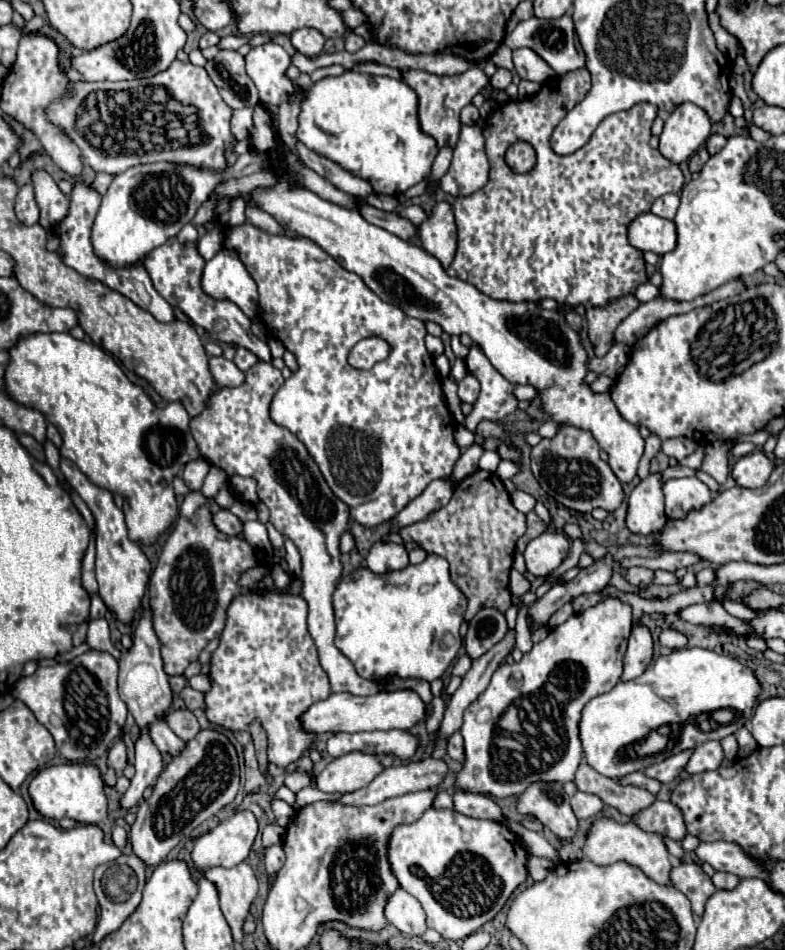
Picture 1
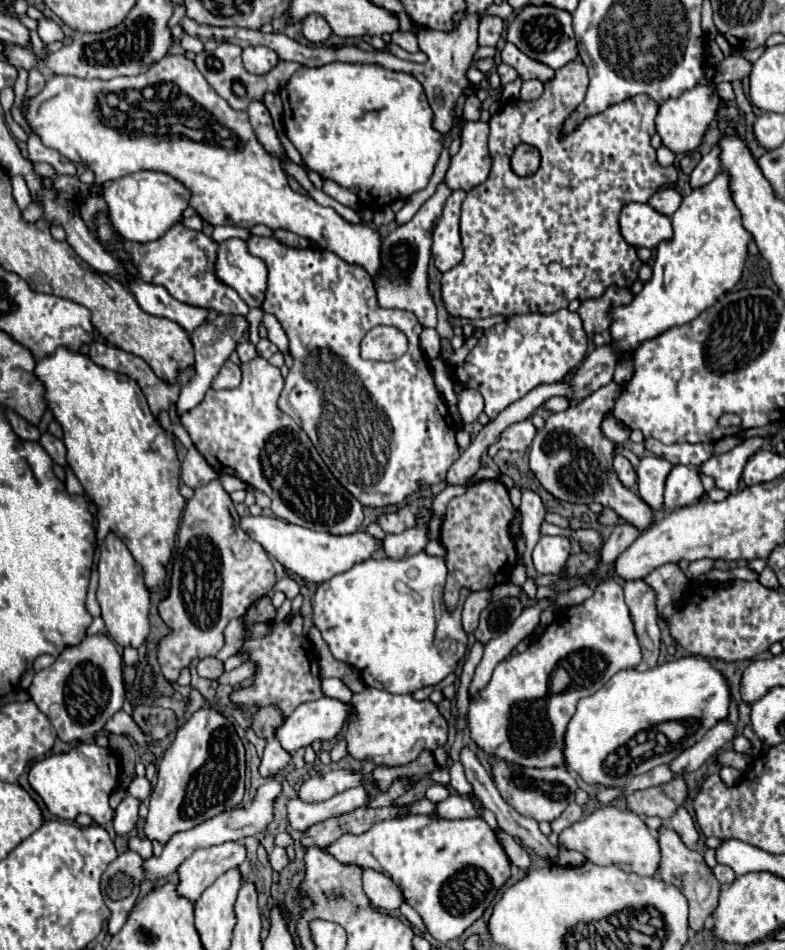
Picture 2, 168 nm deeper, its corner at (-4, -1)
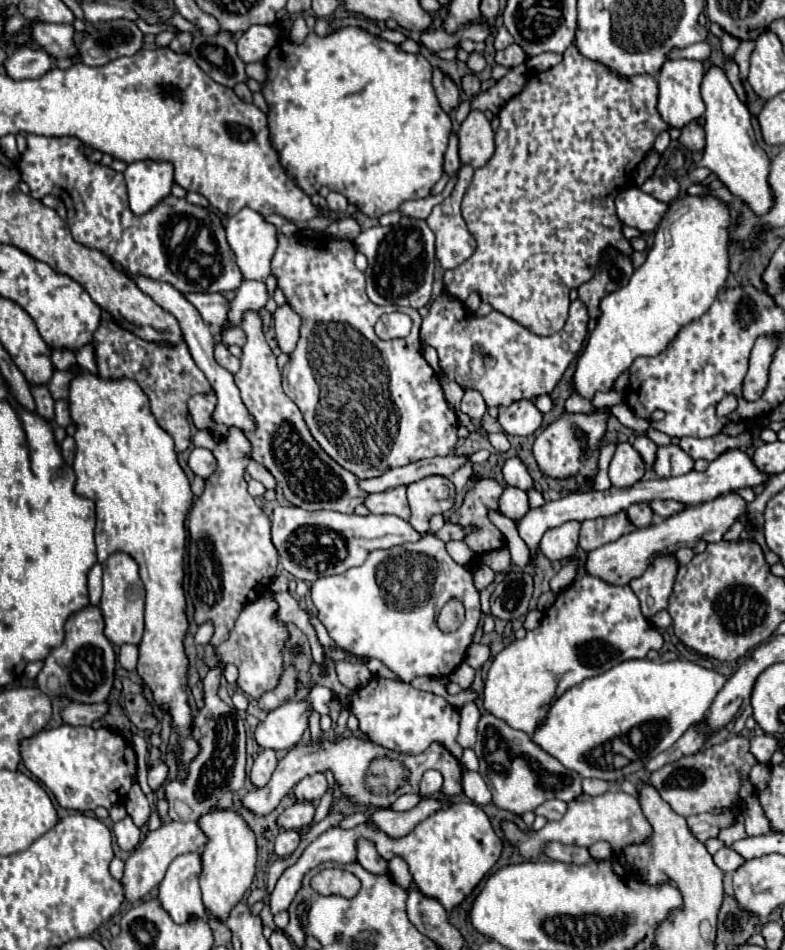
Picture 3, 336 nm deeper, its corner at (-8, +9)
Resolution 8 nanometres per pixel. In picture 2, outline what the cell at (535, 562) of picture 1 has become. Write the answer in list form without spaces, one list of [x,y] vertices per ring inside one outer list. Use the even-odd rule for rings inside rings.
[[[544,535],[534,547],[532,559],[538,573],[558,573],[570,555],[570,539]]]

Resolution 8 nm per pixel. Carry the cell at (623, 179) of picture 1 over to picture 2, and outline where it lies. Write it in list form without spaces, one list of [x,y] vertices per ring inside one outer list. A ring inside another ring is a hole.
[[[578,59],[570,61],[568,65],[564,65],[562,69],[556,71],[556,75],[552,77],[552,81],[546,81],[544,83],[544,93],[534,99],[534,101],[512,101],[508,105],[504,105],[504,109],[500,113],[496,113],[492,119],[490,119],[490,155],[492,155],[492,171],[490,171],[490,177],[468,191],[464,203],[462,203],[462,219],[460,219],[460,235],[462,235],[462,245],[464,245],[464,259],[460,265],[456,265],[454,269],[450,269],[448,273],[442,275],[442,303],[446,307],[446,311],[450,315],[456,315],[456,317],[470,317],[470,319],[480,319],[480,317],[492,317],[492,315],[504,315],[504,317],[512,317],[512,315],[524,315],[524,313],[542,313],[542,315],[550,315],[550,313],[556,313],[558,309],[562,307],[568,307],[568,303],[572,299],[594,299],[594,297],[600,297],[606,287],[610,285],[618,285],[618,287],[630,287],[636,279],[638,279],[638,269],[642,265],[642,261],[638,259],[636,255],[636,249],[632,245],[628,245],[624,241],[624,237],[620,235],[620,227],[618,227],[618,215],[620,215],[620,209],[632,201],[638,201],[638,203],[646,203],[660,187],[664,185],[674,185],[676,183],[676,177],[678,177],[678,171],[676,167],[660,167],[658,161],[656,161],[656,151],[654,147],[650,145],[650,137],[656,133],[656,125],[654,125],[654,119],[656,119],[656,113],[658,113],[658,103],[652,101],[652,97],[648,95],[636,95],[628,101],[622,101],[618,105],[610,105],[608,109],[604,109],[602,113],[598,115],[592,115],[592,117],[586,117],[572,133],[564,135],[562,133],[562,125],[564,121],[570,117],[570,113],[584,101],[584,93],[586,93],[586,87],[588,87],[588,73],[586,73],[586,67],[584,63],[580,63]],[[520,143],[528,143],[528,145],[534,145],[538,151],[540,151],[540,167],[534,175],[530,177],[518,177],[512,167],[510,167],[510,157],[514,153],[514,149],[520,145]]]

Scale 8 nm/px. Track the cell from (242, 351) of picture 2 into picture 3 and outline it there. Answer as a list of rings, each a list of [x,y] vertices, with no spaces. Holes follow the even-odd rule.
[[[240,327],[226,329],[222,343],[226,343],[226,345],[240,345],[240,347],[242,347],[242,345],[246,343],[246,333],[244,333]]]

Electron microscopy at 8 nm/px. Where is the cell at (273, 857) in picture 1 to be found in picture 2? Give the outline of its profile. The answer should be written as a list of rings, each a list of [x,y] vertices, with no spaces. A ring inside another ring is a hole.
[[[274,847],[274,851],[270,853],[270,865],[274,871],[282,871],[288,865],[288,855],[284,847]]]

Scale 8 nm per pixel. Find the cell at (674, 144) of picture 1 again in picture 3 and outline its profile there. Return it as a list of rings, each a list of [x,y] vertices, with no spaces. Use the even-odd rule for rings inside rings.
[[[676,59],[676,61],[668,61],[664,63],[664,67],[658,73],[658,85],[660,85],[660,95],[658,95],[658,113],[662,115],[662,119],[676,129],[686,127],[688,123],[692,123],[694,119],[698,119],[704,111],[706,105],[702,101],[702,79],[704,79],[704,65],[700,61],[688,61],[688,59]]]

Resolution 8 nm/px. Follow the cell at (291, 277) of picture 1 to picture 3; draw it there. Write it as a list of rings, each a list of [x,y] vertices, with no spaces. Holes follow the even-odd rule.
[[[276,235],[278,247],[272,257],[272,275],[284,291],[288,305],[300,315],[300,341],[284,367],[284,393],[298,405],[310,433],[320,447],[346,471],[358,479],[372,479],[384,475],[388,469],[408,465],[428,457],[446,457],[458,441],[458,417],[448,407],[440,381],[434,369],[422,357],[420,343],[420,313],[412,307],[400,307],[412,317],[412,333],[406,339],[380,341],[374,335],[374,323],[394,307],[374,305],[366,295],[366,275],[354,265],[356,249],[352,241],[338,241],[322,237],[320,241]]]

